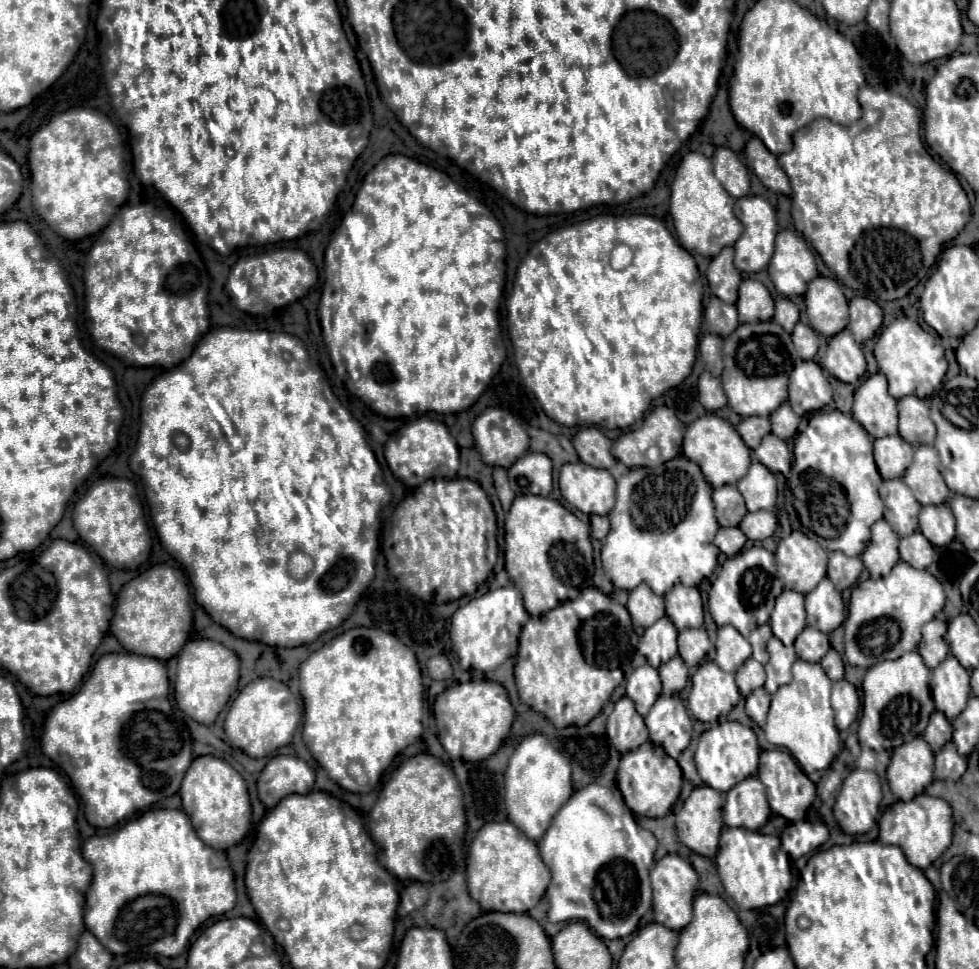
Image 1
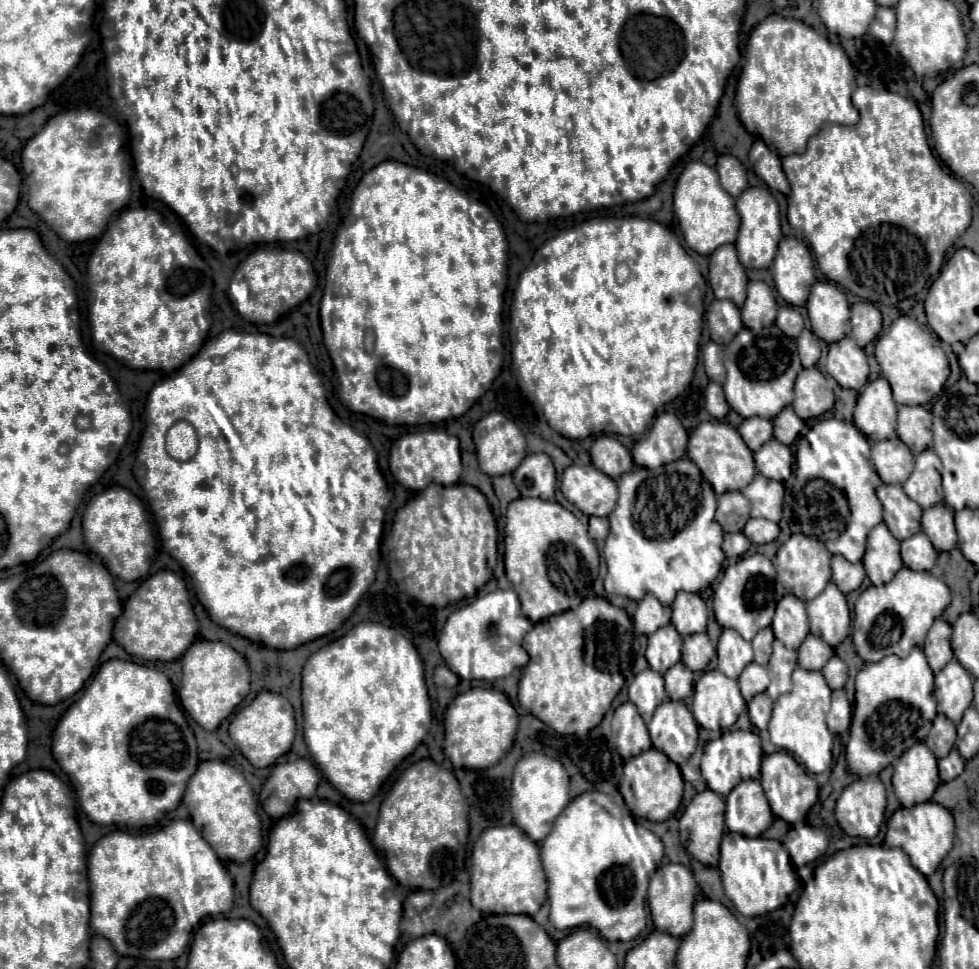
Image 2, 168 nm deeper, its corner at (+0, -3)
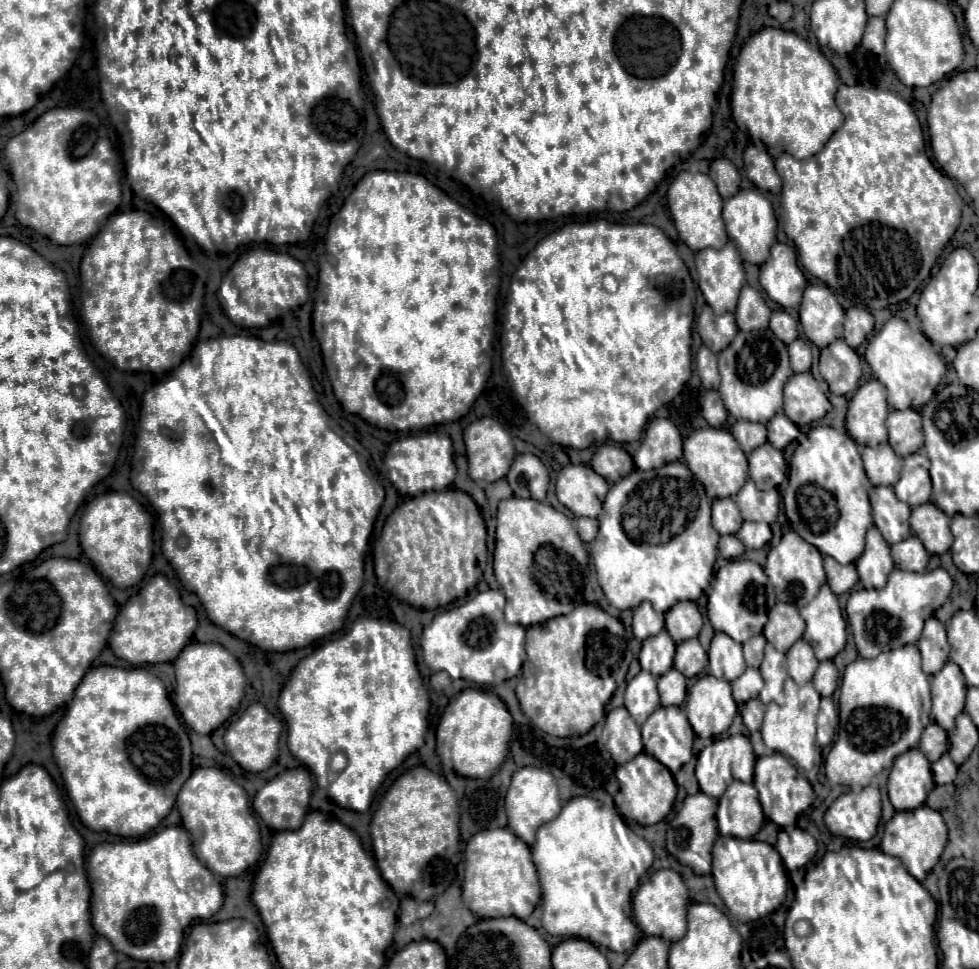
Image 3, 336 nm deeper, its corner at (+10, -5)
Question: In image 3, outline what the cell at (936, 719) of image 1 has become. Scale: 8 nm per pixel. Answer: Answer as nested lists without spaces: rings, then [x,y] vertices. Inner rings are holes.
[[[936,722],[928,724],[922,734],[922,740],[920,740],[920,752],[930,762],[936,762],[946,750],[948,750],[948,736],[946,736],[944,728],[940,728]]]

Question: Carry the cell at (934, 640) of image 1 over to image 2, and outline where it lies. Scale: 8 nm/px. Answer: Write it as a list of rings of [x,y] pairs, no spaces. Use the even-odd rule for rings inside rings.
[[[942,618],[934,620],[924,642],[924,652],[934,674],[940,672],[954,658],[950,648],[950,636],[952,636],[952,626]]]

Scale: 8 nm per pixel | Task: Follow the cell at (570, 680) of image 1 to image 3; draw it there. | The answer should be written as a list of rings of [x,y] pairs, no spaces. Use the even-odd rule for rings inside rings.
[[[572,612],[526,628],[528,660],[522,666],[522,676],[518,678],[516,686],[522,712],[532,720],[534,726],[558,738],[586,734],[598,720],[604,718],[606,704],[617,688],[611,677],[603,678],[591,671],[590,666],[574,660],[572,655],[580,655],[582,640],[574,632],[570,614]]]

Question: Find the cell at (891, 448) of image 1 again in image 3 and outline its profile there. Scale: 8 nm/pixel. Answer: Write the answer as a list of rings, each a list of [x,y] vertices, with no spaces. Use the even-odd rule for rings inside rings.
[[[888,444],[864,448],[862,460],[866,476],[874,486],[894,486],[898,482],[902,458],[898,458]]]

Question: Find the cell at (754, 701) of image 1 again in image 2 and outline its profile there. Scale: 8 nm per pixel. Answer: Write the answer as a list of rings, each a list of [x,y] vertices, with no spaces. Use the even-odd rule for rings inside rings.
[[[758,694],[752,698],[752,702],[748,704],[748,714],[750,714],[750,722],[758,728],[758,730],[764,730],[770,722],[770,716],[772,716],[772,708],[774,708],[774,702],[766,696],[766,694]]]

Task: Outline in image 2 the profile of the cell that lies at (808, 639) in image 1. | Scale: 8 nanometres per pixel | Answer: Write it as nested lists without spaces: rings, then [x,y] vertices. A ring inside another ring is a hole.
[[[808,634],[798,648],[798,666],[804,670],[822,670],[830,656],[834,656],[834,648],[828,646],[822,638]]]

